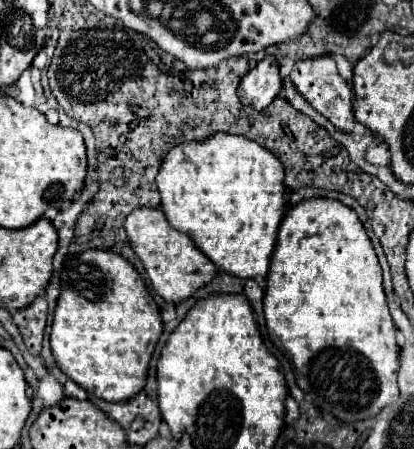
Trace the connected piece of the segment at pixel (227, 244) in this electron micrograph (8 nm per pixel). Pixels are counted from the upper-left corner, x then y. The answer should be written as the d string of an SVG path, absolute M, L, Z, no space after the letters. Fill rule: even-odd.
M214 134L202 144L190 142L176 146L170 154L166 154L156 176L156 184L162 196L160 208L170 226L184 232L222 272L238 278L268 274L278 226L284 218L284 166L274 154L270 154L270 150L244 136Z

